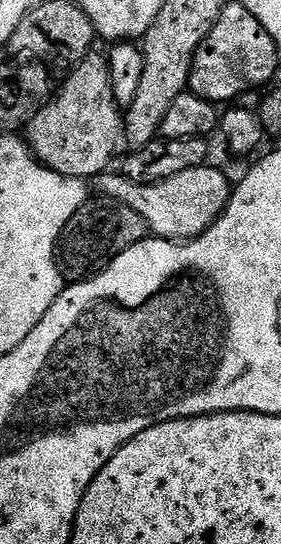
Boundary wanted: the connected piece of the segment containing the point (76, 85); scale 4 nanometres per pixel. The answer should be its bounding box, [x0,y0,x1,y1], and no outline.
[24,51,127,181]

